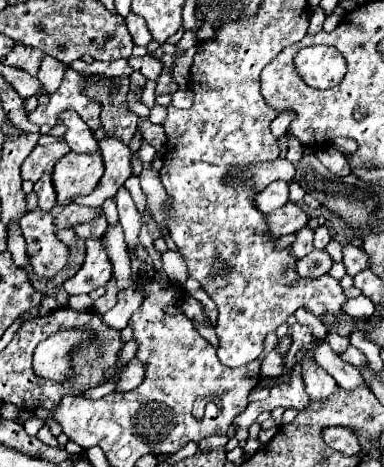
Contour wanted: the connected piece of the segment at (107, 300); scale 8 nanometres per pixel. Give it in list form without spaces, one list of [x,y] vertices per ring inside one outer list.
[[[110,280],[106,286],[106,293],[100,298],[96,299],[93,308],[100,314],[105,313],[117,303],[118,288],[114,280]]]

